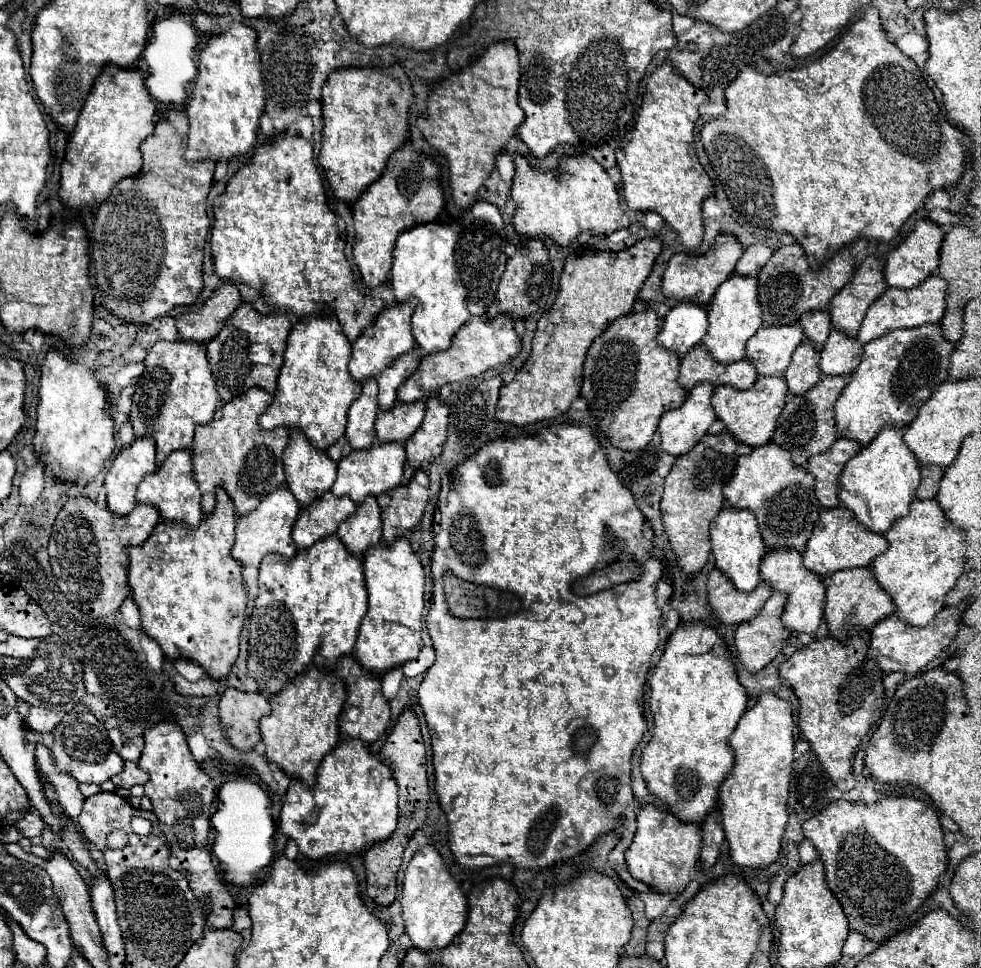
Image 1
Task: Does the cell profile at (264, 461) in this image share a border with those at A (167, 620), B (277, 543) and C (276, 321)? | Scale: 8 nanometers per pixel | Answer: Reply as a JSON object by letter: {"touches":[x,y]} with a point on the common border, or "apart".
{"A":{"touches":[228,497]},"B":{"touches":[261,501]},"C":{"touches":[246,392]}}

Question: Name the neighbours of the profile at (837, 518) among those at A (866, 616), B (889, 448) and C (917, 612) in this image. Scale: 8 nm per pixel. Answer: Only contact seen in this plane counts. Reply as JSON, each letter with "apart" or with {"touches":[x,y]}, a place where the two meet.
{"A":{"touches":[846,570]},"B":{"touches":[859,523]},"C":{"touches":[882,552]}}

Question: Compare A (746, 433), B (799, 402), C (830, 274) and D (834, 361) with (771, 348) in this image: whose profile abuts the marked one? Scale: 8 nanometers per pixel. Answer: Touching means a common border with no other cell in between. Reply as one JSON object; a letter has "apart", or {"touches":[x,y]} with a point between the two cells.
{"A":{"touches":[770,375]},"B":"apart","C":{"touches":[779,326]},"D":"apart"}

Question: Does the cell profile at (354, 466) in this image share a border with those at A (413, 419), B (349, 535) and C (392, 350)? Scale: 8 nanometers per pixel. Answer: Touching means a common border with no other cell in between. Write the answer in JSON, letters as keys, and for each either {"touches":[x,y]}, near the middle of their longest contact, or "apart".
{"A":{"touches":[390,442]},"B":{"touches":[365,500]},"C":"apart"}

